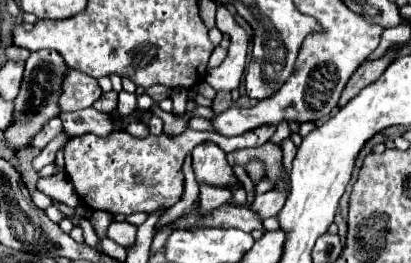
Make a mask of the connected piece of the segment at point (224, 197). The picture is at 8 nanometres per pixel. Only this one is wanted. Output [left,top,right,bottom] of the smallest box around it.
[200,186,232,210]

